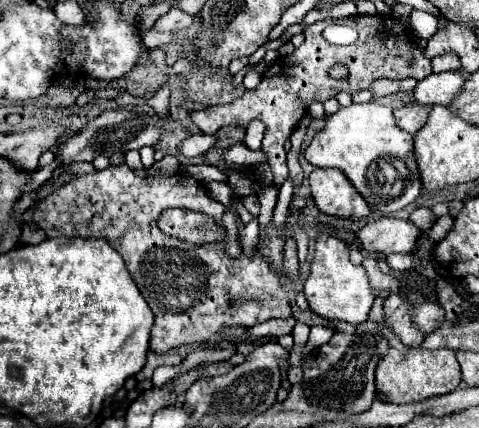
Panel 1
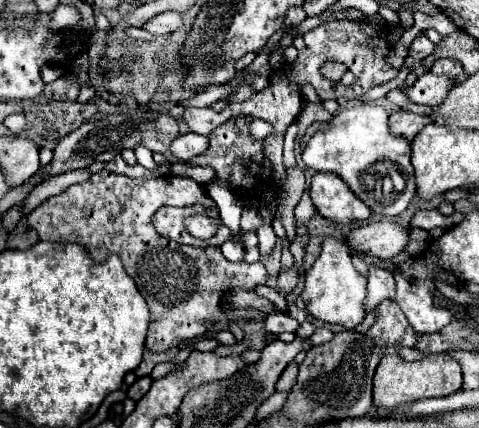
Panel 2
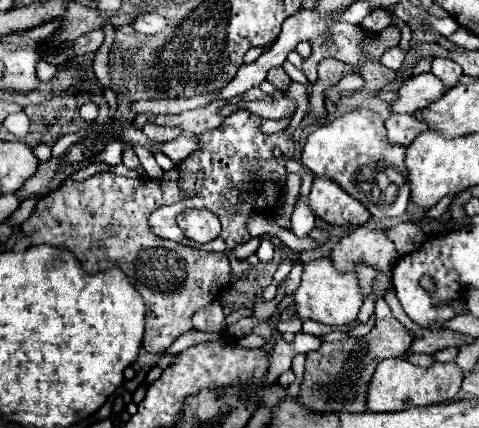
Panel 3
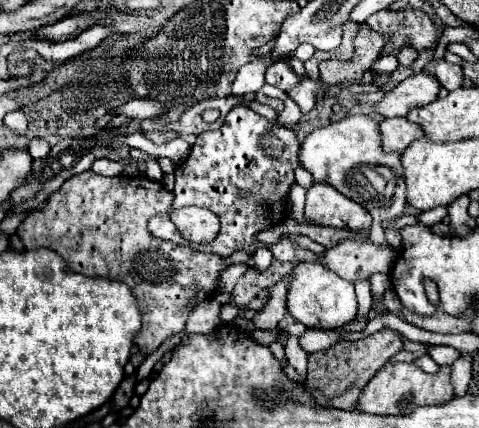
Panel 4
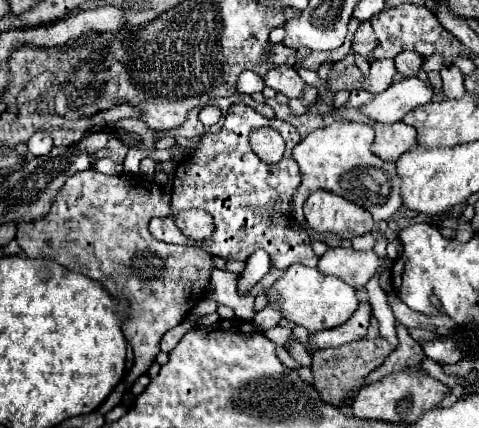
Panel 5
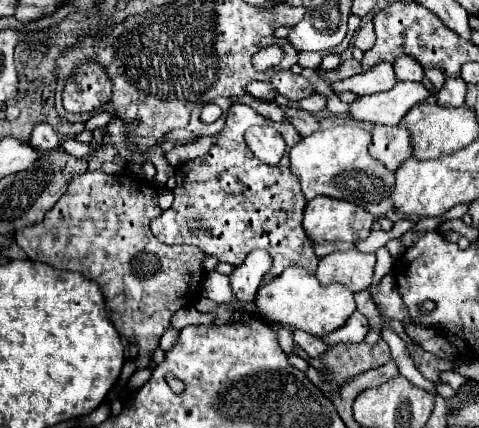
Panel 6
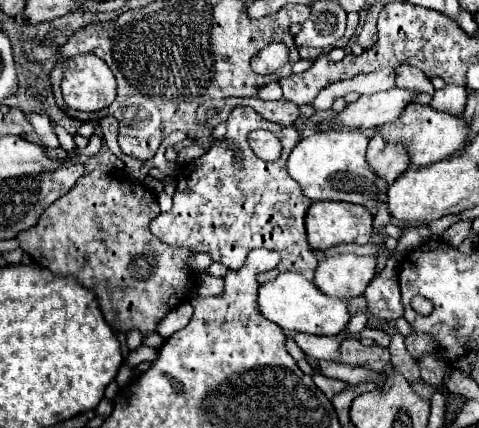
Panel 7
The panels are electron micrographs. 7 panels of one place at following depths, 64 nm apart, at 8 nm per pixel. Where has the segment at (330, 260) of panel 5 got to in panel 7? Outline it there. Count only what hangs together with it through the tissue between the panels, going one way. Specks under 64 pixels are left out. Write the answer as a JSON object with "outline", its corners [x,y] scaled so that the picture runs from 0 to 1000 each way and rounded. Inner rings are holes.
{"outline":[[[706,593],[668,607],[660,626],[656,664],[660,673],[668,673],[668,682],[685,692],[735,701],[760,687],[781,640],[785,640],[781,598]]]}

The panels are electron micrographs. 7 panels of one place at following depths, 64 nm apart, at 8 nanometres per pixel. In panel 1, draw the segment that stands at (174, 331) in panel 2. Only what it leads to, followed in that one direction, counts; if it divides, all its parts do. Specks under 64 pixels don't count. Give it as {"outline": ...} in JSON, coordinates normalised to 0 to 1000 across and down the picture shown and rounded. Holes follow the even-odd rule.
{"outline":[[[263,383],[225,388],[134,430],[79,472],[67,514],[100,556],[125,556],[129,542],[142,556],[163,547],[171,556],[213,556],[259,603],[267,636],[322,729],[313,776],[317,822],[342,827],[380,804],[434,799],[472,762],[522,766],[551,748],[601,743],[610,734],[589,645],[543,589],[534,589],[530,603],[505,593],[489,607],[472,598],[468,565],[409,575],[342,551],[326,514],[347,486],[392,486],[443,500],[463,533],[468,481],[438,463],[426,430],[384,402],[292,416]],[[497,692],[518,696],[518,706],[493,710],[489,696]]]}

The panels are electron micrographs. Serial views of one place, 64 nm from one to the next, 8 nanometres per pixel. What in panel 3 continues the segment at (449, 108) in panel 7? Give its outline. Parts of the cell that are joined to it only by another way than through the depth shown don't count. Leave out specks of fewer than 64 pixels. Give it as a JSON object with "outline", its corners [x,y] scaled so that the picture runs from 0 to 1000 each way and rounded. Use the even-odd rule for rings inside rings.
{"outline":[[[906,136],[898,168],[906,178],[914,178],[931,206],[952,201],[960,178],[965,178],[965,159],[948,140],[931,140],[931,136]]]}

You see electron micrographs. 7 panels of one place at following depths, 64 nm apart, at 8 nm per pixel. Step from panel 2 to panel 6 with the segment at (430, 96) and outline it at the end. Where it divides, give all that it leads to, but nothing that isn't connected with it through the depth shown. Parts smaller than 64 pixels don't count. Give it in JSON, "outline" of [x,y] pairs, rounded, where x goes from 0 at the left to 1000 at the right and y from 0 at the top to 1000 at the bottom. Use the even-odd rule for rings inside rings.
{"outline":[[[827,192],[827,201],[806,215],[752,224],[743,238],[731,243],[727,271],[760,290],[827,294],[852,262],[852,252],[885,238],[894,224],[898,215],[885,206],[885,196]]]}

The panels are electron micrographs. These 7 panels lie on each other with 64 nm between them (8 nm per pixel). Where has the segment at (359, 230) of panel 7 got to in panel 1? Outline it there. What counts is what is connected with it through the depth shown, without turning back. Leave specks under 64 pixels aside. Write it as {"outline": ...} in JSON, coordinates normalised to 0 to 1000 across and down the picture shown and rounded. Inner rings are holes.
{"outline":[[[660,393],[647,407],[656,477],[668,495],[701,509],[752,514],[772,500],[764,467],[727,430],[727,416],[697,393]]]}

